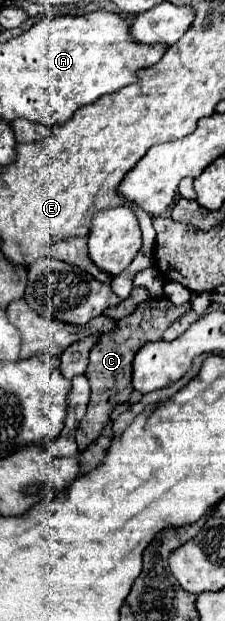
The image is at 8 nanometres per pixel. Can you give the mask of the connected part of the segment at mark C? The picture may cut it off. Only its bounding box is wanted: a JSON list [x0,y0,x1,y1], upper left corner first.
[76,297,190,451]

